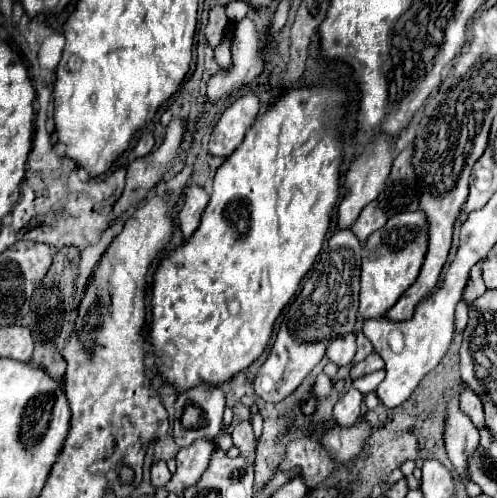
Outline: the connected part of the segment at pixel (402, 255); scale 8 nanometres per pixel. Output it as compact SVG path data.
M423 210L391 216L387 224L367 238L361 254L361 306L365 318L381 318L399 296L415 282L423 266L429 242L429 224Z

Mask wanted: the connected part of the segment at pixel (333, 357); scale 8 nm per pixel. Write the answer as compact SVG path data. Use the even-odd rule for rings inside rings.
M345 334L345 336L341 336L341 338L337 338L329 344L327 358L331 362L335 362L337 366L347 366L347 364L351 364L351 360L355 356L355 350L357 350L355 334Z

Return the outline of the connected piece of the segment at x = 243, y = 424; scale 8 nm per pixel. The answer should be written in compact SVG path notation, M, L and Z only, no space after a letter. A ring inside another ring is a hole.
M239 420L231 432L233 444L241 448L241 456L249 456L249 460L255 458L255 436L251 428L251 420Z

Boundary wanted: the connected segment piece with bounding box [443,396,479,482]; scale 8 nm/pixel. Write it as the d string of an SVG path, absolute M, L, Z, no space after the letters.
M453 396L447 402L443 440L445 440L445 450L449 460L457 468L463 482L467 482L465 464L467 464L467 456L471 456L473 448L479 444L479 430L473 426L469 416L461 412L459 396Z

